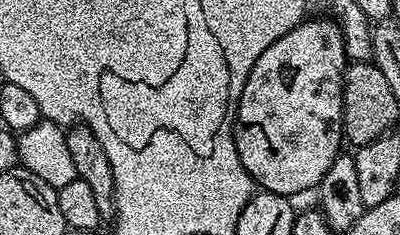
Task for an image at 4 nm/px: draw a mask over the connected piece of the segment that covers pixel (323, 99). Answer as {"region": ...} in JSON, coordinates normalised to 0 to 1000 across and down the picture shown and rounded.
{"region":[[[765,77],[755,102],[708,145],[698,179],[678,179],[678,196],[648,230],[648,264],[628,281],[628,315],[608,366],[583,553],[593,651],[618,740],[628,740],[635,787],[665,817],[725,843],[743,843],[770,800],[790,804],[818,723],[828,723],[828,689],[838,689],[858,617],[853,506],[863,481],[858,366],[868,285],[863,157],[840,81],[783,81]]]}

